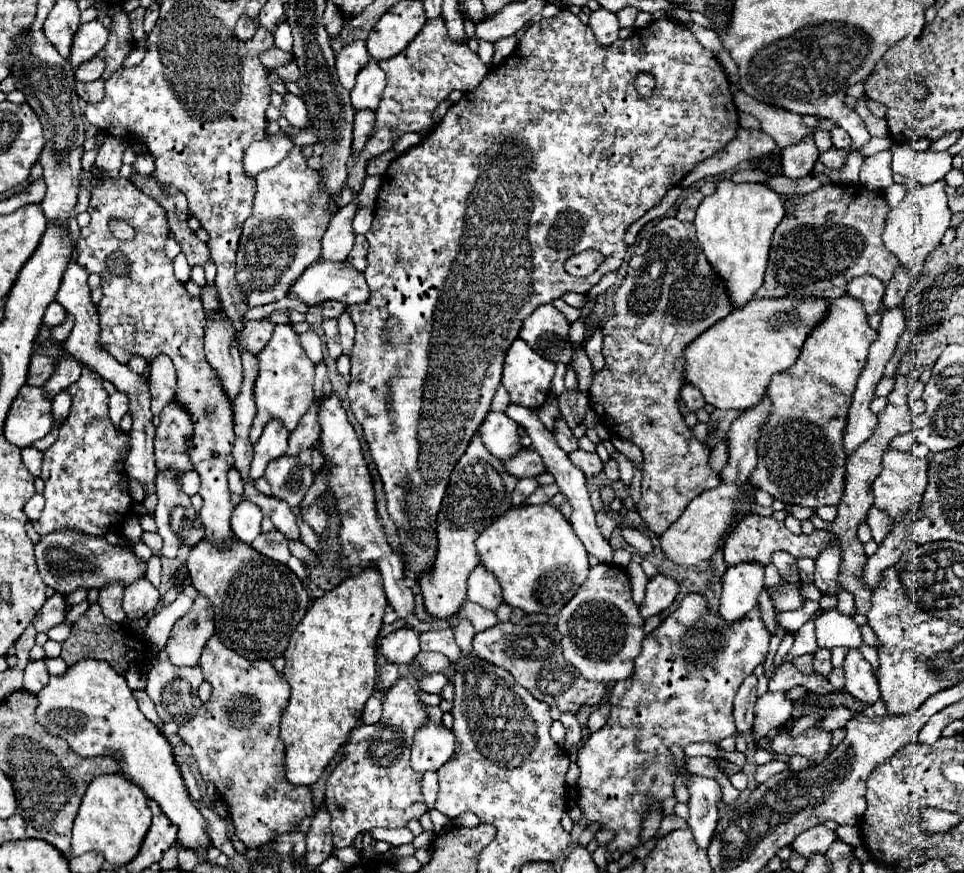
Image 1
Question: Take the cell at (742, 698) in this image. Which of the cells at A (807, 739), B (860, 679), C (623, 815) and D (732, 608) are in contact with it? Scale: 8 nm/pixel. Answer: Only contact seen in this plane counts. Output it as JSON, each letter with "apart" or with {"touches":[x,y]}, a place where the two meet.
{"A":"apart","B":"apart","C":{"touches":[733,700]},"D":"apart"}

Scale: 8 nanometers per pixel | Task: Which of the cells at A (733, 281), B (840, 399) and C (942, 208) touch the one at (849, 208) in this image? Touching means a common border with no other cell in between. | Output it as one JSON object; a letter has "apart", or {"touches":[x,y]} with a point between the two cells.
{"A":{"touches":[768,256]},"B":{"touches":[837,297]},"C":{"touches":[883,242]}}

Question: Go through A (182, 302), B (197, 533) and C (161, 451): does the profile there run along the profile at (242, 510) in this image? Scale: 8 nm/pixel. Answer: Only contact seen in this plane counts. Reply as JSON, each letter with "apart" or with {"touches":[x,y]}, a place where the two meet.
{"A":{"touches":[230,522]},"B":"apart","C":"apart"}

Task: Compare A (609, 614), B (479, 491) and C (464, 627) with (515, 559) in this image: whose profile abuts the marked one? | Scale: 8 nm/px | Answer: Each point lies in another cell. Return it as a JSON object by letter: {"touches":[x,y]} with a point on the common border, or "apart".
{"A":{"touches":[575,592]},"B":{"touches":[485,529]},"C":"apart"}

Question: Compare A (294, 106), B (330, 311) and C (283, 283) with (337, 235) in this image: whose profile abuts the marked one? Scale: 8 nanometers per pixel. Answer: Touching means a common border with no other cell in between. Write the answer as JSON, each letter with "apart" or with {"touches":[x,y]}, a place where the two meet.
{"A":"apart","B":"apart","C":{"touches":[323,235]}}

